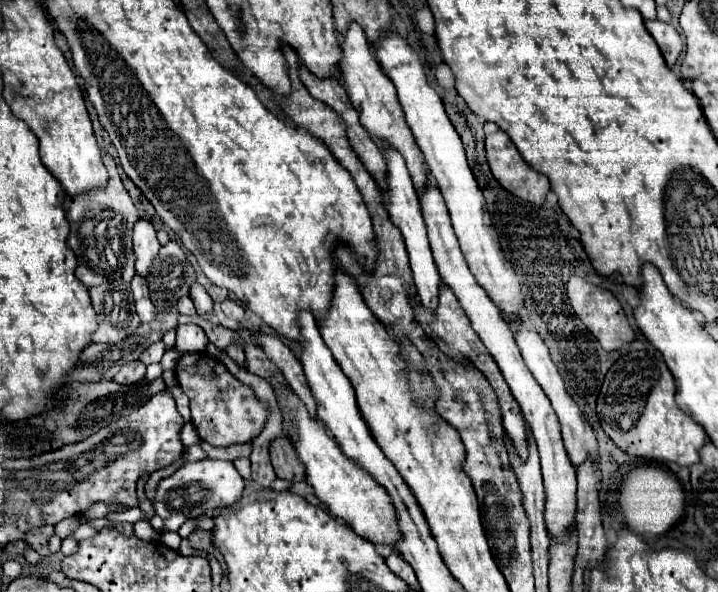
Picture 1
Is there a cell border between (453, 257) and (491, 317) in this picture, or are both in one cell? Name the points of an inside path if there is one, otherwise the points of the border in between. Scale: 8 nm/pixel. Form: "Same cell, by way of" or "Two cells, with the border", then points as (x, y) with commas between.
Same cell, by way of (481, 310)

